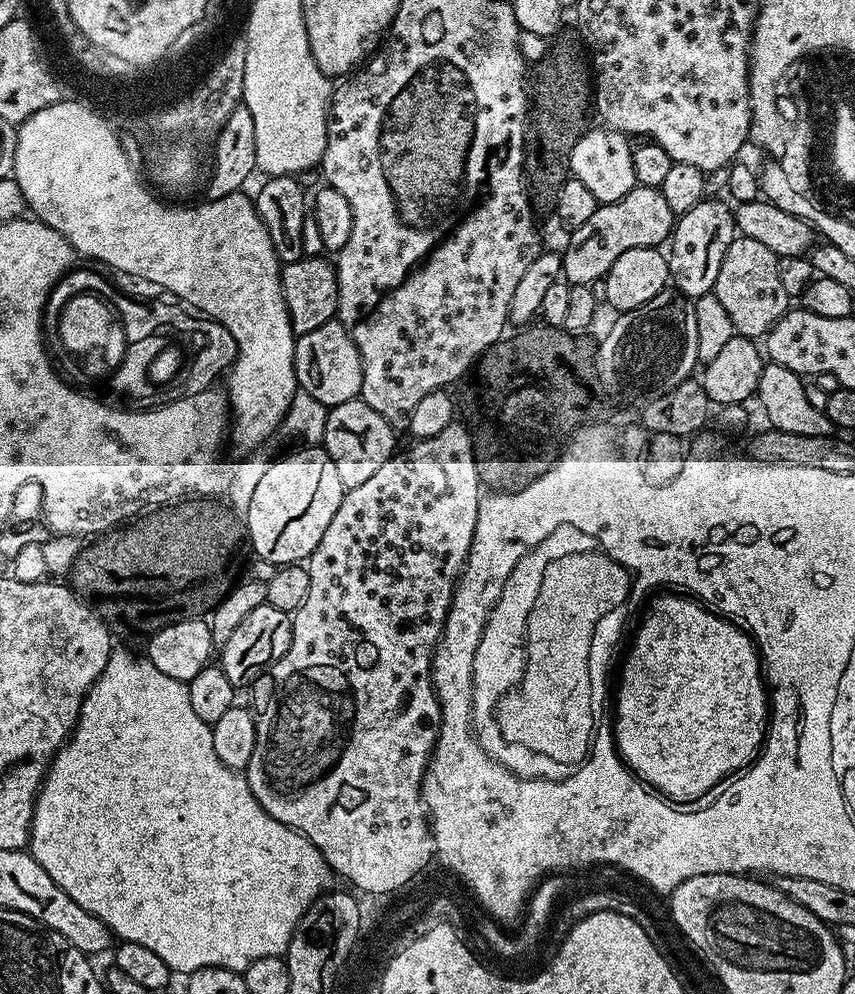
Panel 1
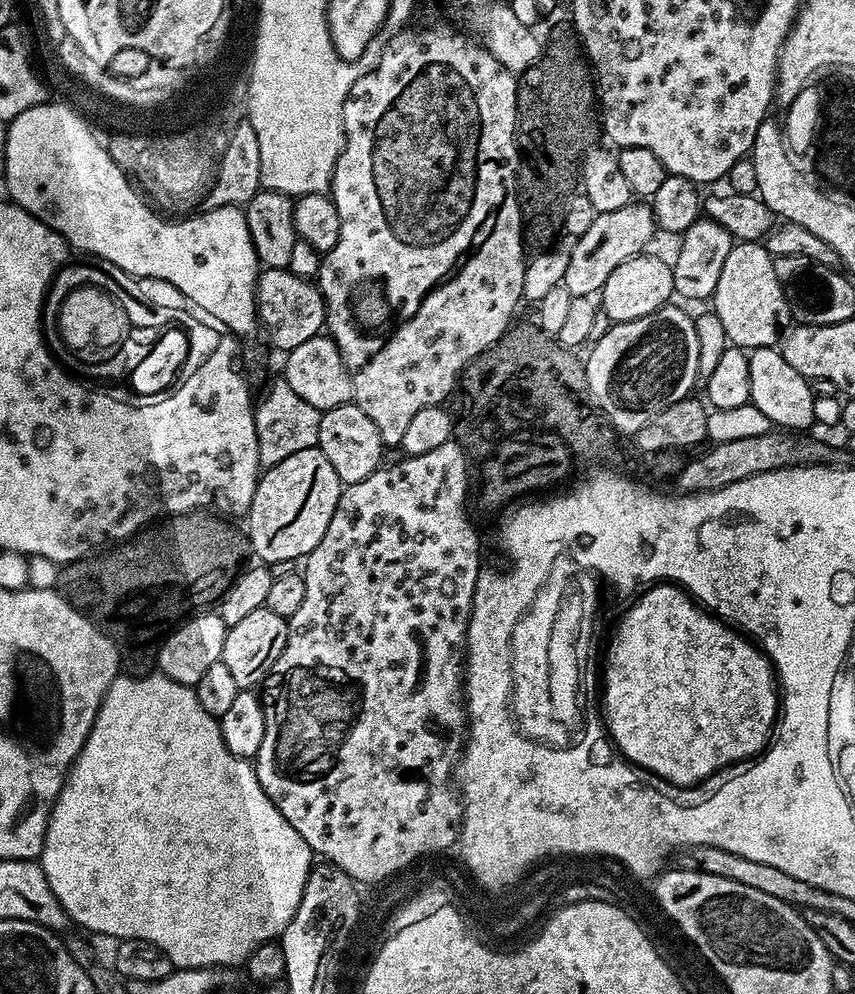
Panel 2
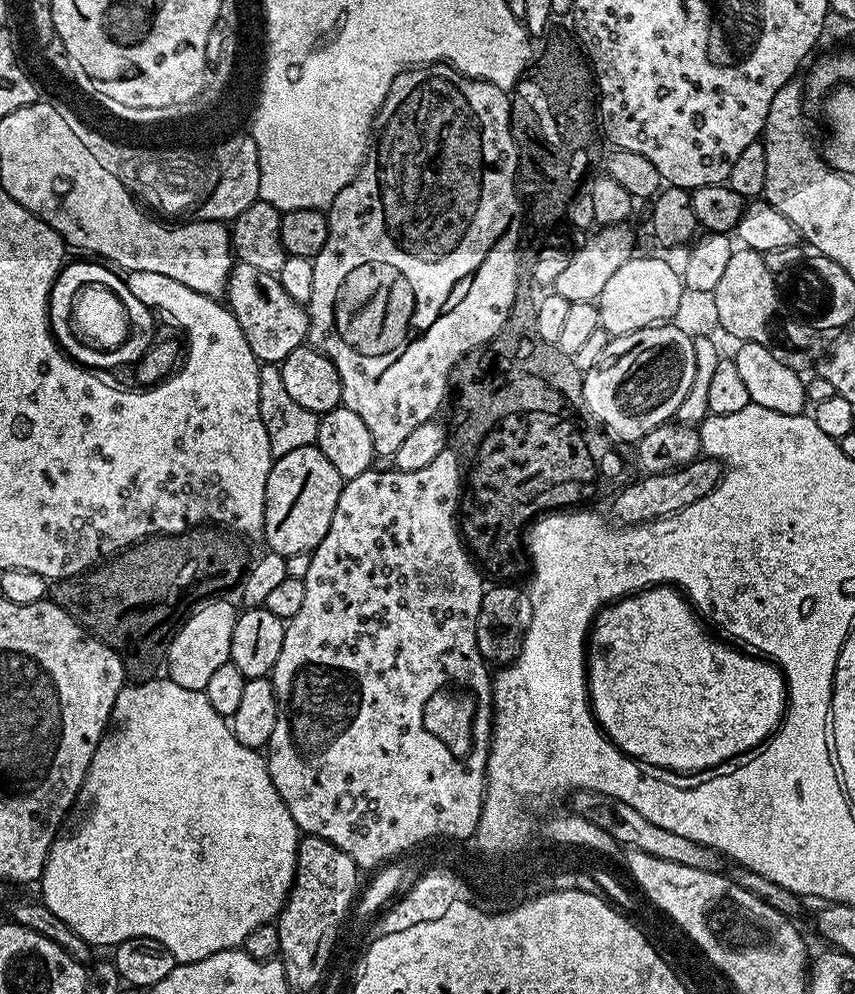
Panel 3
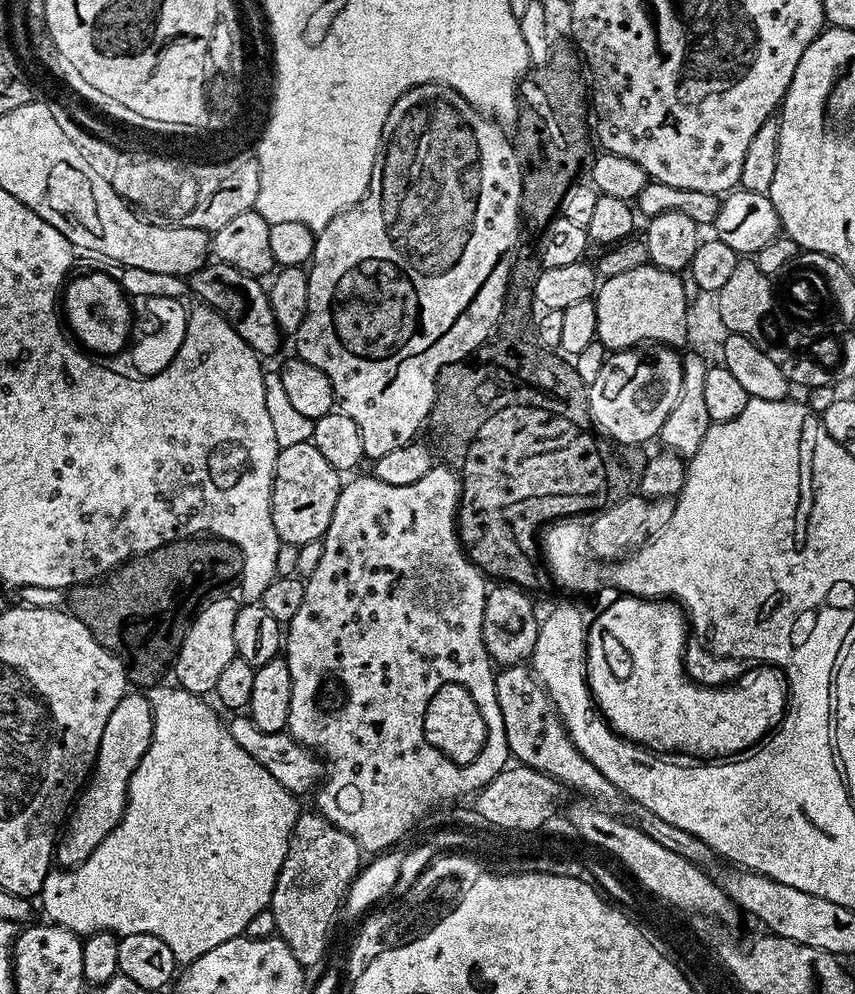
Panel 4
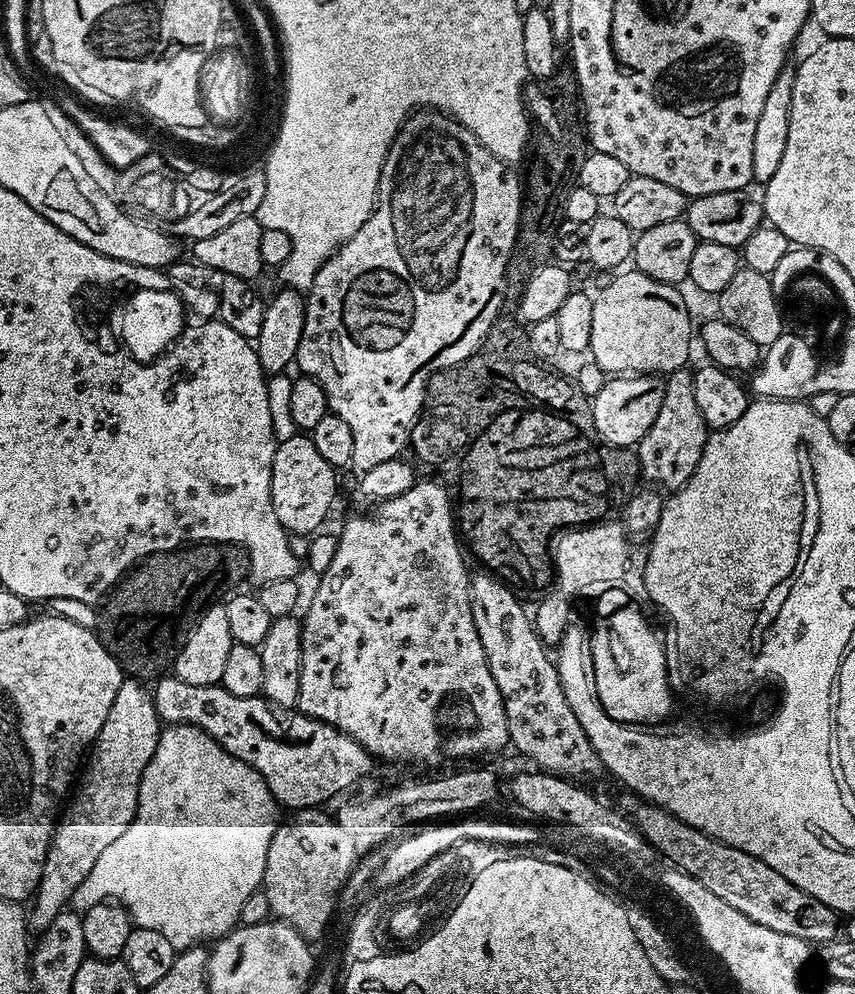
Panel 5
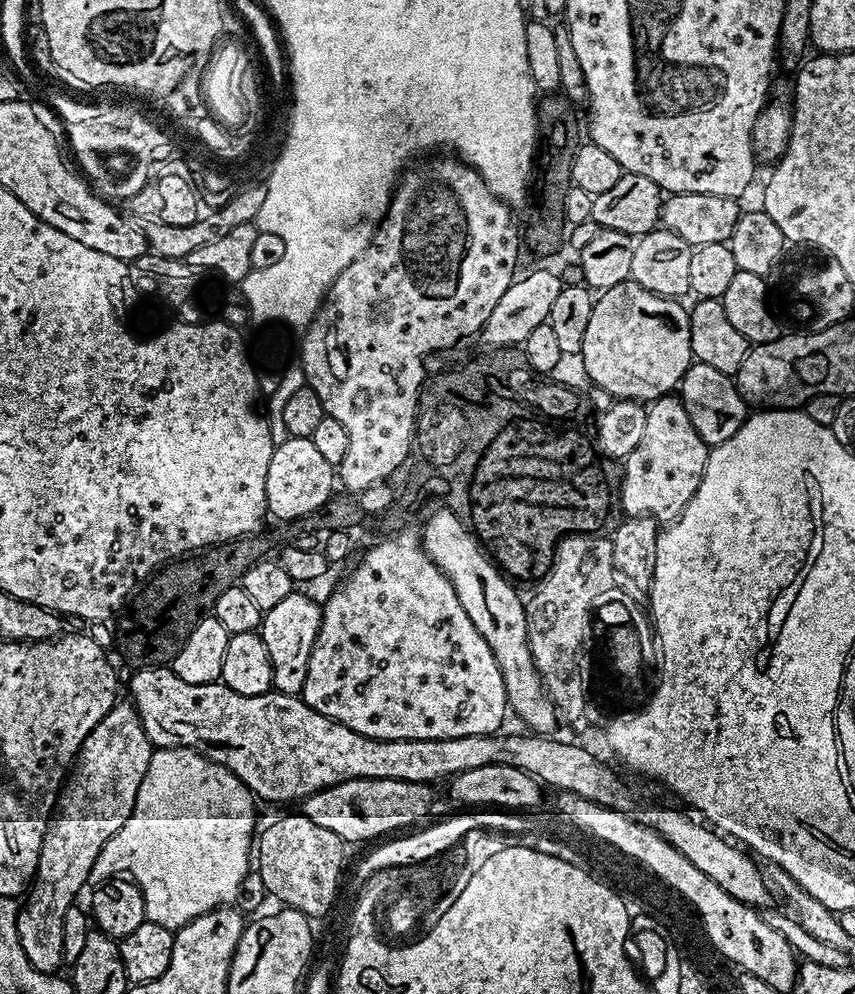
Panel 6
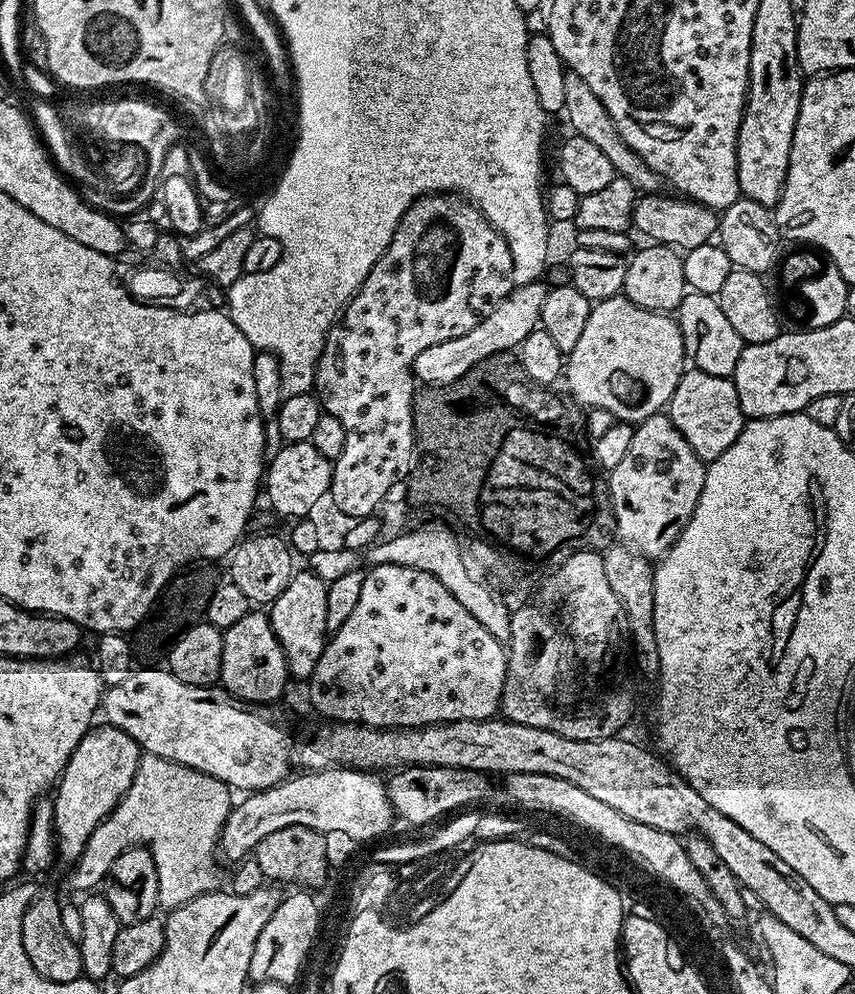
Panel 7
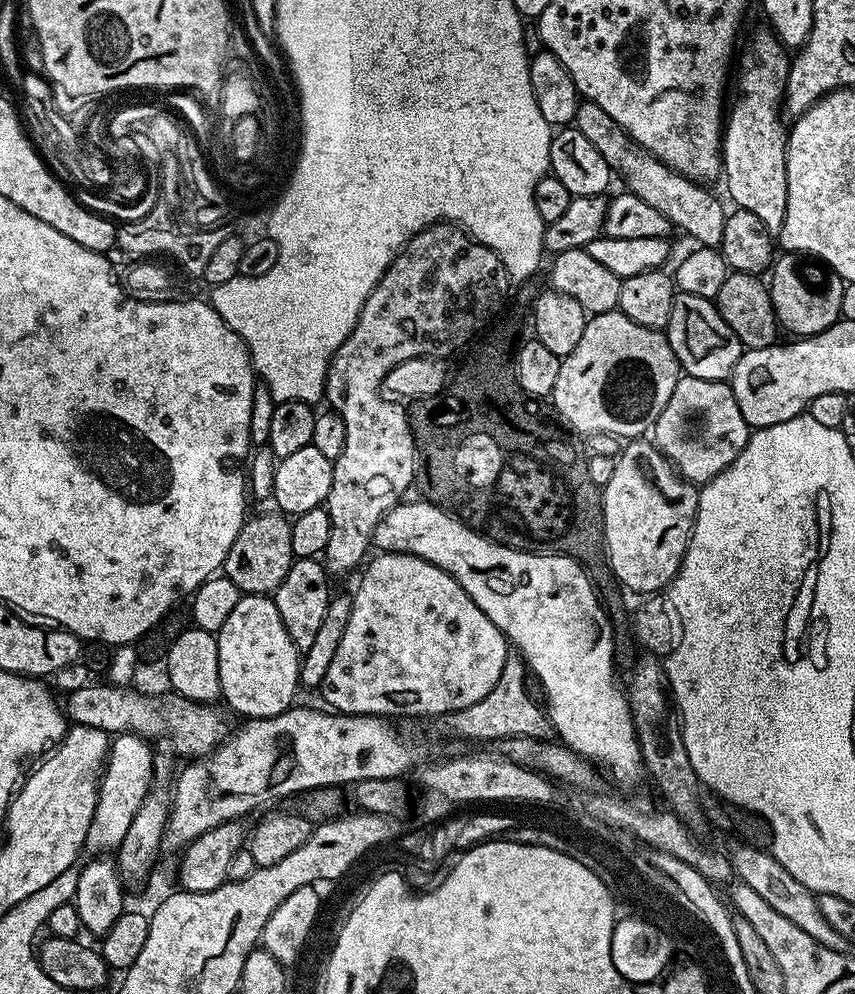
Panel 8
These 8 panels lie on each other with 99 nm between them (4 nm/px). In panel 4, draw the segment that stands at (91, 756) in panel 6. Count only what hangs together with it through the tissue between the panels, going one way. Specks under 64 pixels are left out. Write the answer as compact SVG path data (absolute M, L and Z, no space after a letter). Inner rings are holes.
M140 690L125 692L122 702L114 706L106 721L106 730L102 730L102 742L98 746L92 774L76 797L74 807L67 817L66 827L59 837L54 853L55 863L59 867L71 870L86 862L86 858L90 858L90 854L98 850L102 838L106 838L110 830L118 826L128 805L130 778L134 770L138 770L138 762L142 762L150 746L153 730L152 703L148 701L147 695Z

